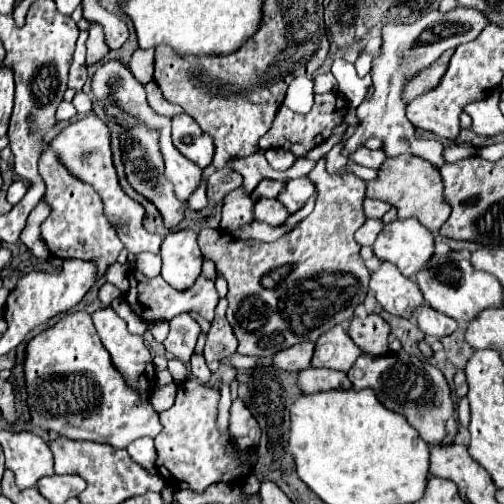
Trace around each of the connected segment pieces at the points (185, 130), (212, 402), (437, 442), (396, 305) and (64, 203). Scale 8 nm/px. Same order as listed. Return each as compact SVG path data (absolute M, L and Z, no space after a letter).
M180 114L172 120L172 142L182 156L192 160L200 168L210 166L214 156L214 142L188 114Z
M186 380L178 386L176 402L170 410L160 414L162 420L162 434L154 438L156 442L156 468L162 478L176 486L176 482L184 482L188 490L204 492L208 486L226 482L226 484L242 484L250 472L244 472L258 460L258 452L244 452L244 458L238 458L230 452L230 442L226 436L218 432L216 418L218 418L218 392L198 380Z
M400 352L374 358L362 354L358 362L350 368L348 378L354 384L354 390L370 388L374 392L380 392L376 394L378 402L384 404L388 410L402 414L410 422L410 426L414 426L420 432L422 440L430 446L446 446L454 442L460 428L456 402L452 400L450 386L444 374L422 356Z
M382 262L380 268L372 274L370 288L374 290L382 308L394 316L412 318L414 310L424 306L424 296L418 284L388 262Z
M46 150L38 162L40 176L46 184L46 200L52 206L50 218L42 224L42 240L48 244L52 256L56 258L80 258L94 262L96 282L104 276L106 268L116 262L124 244L120 242L114 224L104 214L104 204L98 192L76 178L58 158L54 150Z

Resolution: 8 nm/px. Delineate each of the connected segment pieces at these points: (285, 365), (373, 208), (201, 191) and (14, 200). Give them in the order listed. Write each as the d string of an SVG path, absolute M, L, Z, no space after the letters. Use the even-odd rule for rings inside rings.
M302 342L298 346L292 346L288 350L278 352L272 360L276 362L276 368L298 374L310 366L312 352L314 352L314 342Z
M366 199L364 201L364 214L369 218L382 219L384 214L391 208L391 205L377 200L377 199Z
M202 180L202 186L190 196L188 204L190 204L190 210L202 210L202 208L208 206L208 198L206 198L206 180Z
M16 180L16 182L8 188L8 202L10 202L12 206L16 206L16 204L24 198L24 194L26 194L26 186L24 186L20 180Z

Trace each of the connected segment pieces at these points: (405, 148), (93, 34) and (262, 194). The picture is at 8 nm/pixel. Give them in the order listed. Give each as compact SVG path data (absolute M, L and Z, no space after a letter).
M456 6L450 12L430 12L422 16L420 20L412 24L400 24L390 22L382 28L382 52L372 60L372 80L374 80L374 92L368 100L364 100L358 106L360 126L356 128L354 136L348 138L346 148L342 150L344 156L348 156L352 150L360 148L366 138L380 138L384 142L384 152L388 156L400 156L404 152L422 156L436 168L444 164L442 158L442 144L438 140L420 140L416 138L416 132L410 134L410 120L406 118L406 102L402 98L404 86L418 76L424 68L428 68L432 62L436 62L444 50L456 48L460 44L466 44L470 40L476 40L480 32L490 24L488 16L476 8Z
M94 24L94 28L90 28L90 36L88 36L86 64L92 66L92 64L100 62L108 52L110 52L110 50L108 50L108 46L104 44L104 32L102 32L102 26Z
M262 180L254 188L252 198L276 198L280 190L282 190L282 182L278 182L278 180Z

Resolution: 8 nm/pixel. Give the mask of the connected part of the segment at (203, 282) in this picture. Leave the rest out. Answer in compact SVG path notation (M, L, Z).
M138 272L134 274L134 280L136 280L136 298L138 298L138 304L134 304L134 286L130 288L130 292L126 294L126 300L130 304L130 308L146 322L154 322L154 320L170 320L182 312L190 312L190 310L196 310L200 312L208 322L212 322L214 318L214 308L218 304L218 292L214 288L214 282L212 280L206 280L206 278L198 278L198 282L190 288L190 290L174 290L170 288L162 276L156 276L154 280L152 278L144 278L144 276L138 276Z

